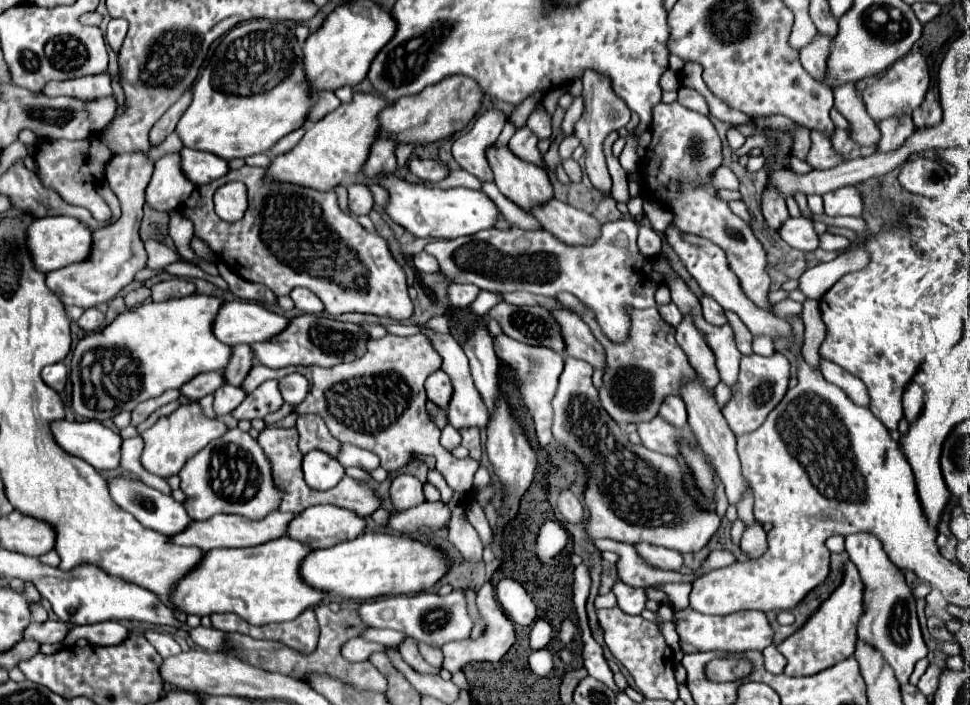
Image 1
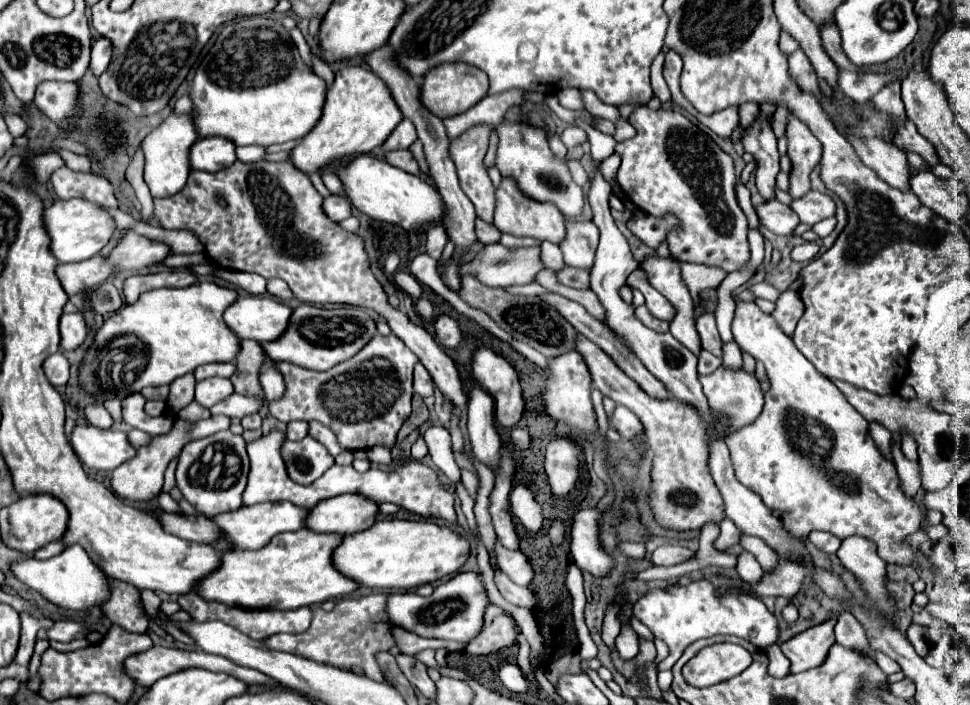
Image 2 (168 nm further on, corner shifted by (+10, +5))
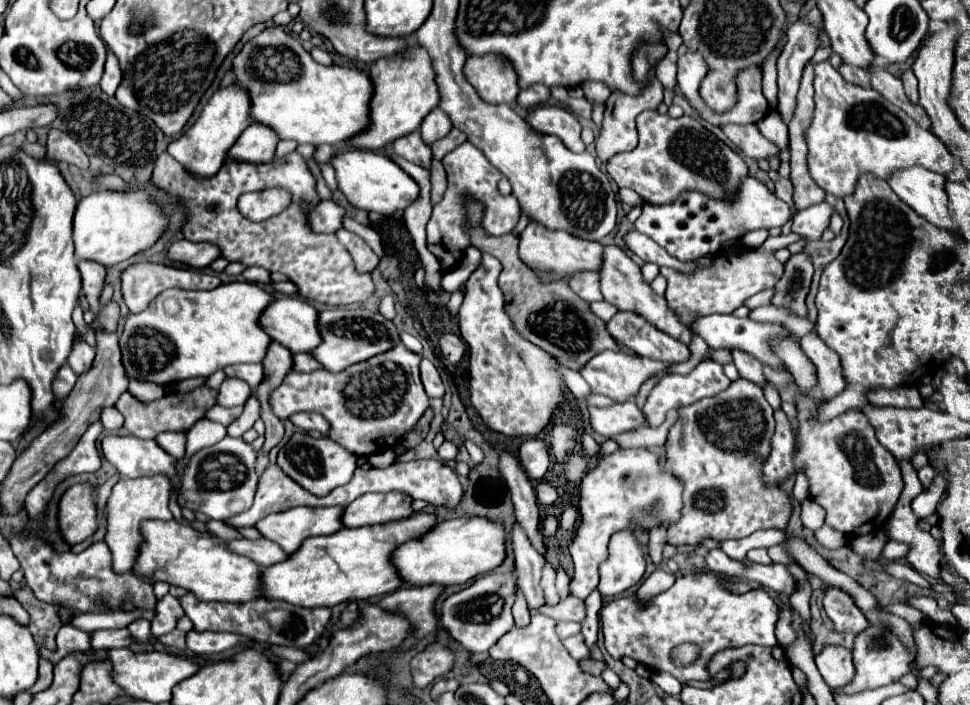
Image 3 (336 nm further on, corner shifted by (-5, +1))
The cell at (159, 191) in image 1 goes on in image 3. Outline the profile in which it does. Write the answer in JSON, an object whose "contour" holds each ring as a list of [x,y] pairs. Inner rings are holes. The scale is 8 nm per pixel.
{"contour":[[[231,84],[227,88],[217,90],[213,94],[213,98],[207,102],[207,106],[203,108],[199,120],[183,136],[173,140],[167,148],[167,152],[177,162],[181,162],[189,172],[193,172],[197,176],[217,174],[225,162],[229,148],[235,144],[235,140],[241,136],[241,132],[253,122],[249,118],[249,108],[251,108],[251,100],[249,100],[245,88]]]}

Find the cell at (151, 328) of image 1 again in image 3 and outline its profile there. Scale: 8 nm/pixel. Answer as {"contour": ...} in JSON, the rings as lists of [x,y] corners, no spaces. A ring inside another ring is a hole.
{"contour":[[[229,282],[215,290],[165,290],[145,312],[125,322],[119,346],[129,378],[169,384],[173,380],[211,376],[219,368],[261,362],[273,342],[259,324],[263,310],[275,296],[253,282]]]}

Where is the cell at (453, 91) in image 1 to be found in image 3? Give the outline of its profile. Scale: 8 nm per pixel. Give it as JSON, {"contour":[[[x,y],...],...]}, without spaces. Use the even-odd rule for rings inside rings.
{"contour":[[[469,56],[465,76],[489,104],[511,104],[517,100],[519,86],[515,68],[511,68],[511,62],[505,56]]]}

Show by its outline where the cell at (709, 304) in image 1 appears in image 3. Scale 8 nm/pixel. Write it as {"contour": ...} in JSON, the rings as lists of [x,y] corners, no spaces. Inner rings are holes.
{"contour":[[[733,350],[733,360],[735,360],[735,366],[737,366],[739,374],[745,380],[751,380],[753,384],[759,384],[761,388],[767,384],[767,378],[763,374],[763,368],[761,368],[759,360],[755,360],[753,356],[749,356],[745,352],[739,352],[739,350]]]}

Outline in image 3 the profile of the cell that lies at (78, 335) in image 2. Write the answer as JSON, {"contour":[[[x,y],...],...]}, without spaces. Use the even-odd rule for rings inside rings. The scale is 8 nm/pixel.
{"contour":[[[79,340],[73,344],[73,350],[69,354],[69,366],[79,376],[79,374],[87,372],[87,368],[91,368],[93,358],[95,358],[95,348],[91,348],[85,340]]]}

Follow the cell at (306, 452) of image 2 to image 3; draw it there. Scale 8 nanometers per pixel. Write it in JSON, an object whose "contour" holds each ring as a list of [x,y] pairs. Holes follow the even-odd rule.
{"contour":[[[295,432],[291,440],[279,450],[277,464],[293,482],[301,484],[311,494],[327,496],[333,488],[343,486],[351,480],[357,468],[357,456],[347,452],[341,444],[335,444],[329,438],[311,438],[305,432]]]}

